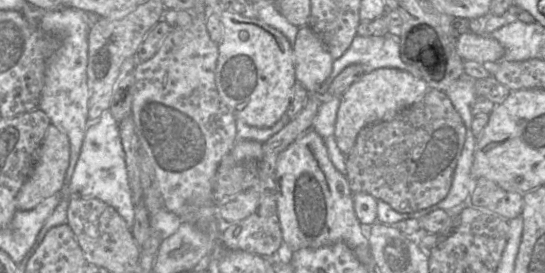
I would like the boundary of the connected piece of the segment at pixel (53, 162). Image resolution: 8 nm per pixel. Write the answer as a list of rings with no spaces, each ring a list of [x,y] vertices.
[[[51,124],[39,148],[33,170],[17,194],[17,210],[31,210],[46,198],[59,194],[69,161],[69,138]]]

